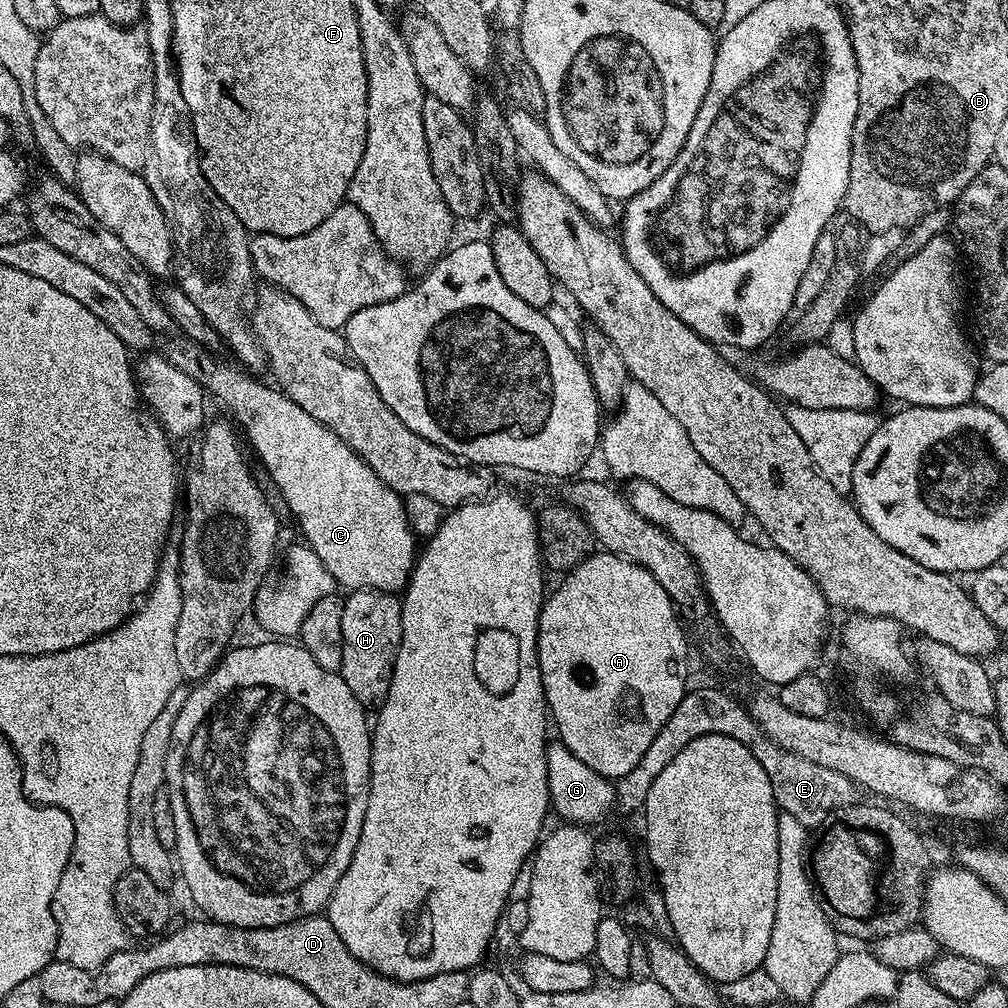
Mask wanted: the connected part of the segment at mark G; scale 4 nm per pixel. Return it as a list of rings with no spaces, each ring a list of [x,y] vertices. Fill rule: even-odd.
[[[559,742],[549,743],[546,750],[546,768],[548,778],[548,799],[553,813],[561,816],[561,821],[572,826],[592,826],[604,820],[617,807],[616,789],[609,777],[598,774],[582,762],[582,758],[574,758],[574,754]]]

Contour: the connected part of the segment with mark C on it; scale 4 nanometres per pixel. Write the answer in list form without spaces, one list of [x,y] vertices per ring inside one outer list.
[[[179,343],[169,350],[167,363],[197,380],[205,393],[217,396],[236,415],[235,423],[244,430],[246,440],[248,435],[247,443],[250,448],[252,443],[281,496],[296,515],[307,547],[322,558],[322,566],[330,570],[337,585],[344,590],[373,588],[379,592],[403,593],[416,564],[418,537],[406,518],[400,493],[386,486],[338,434],[310,418],[279,387],[255,380],[252,377],[255,375],[241,370],[235,363],[219,360],[219,355],[204,351],[198,344]]]

